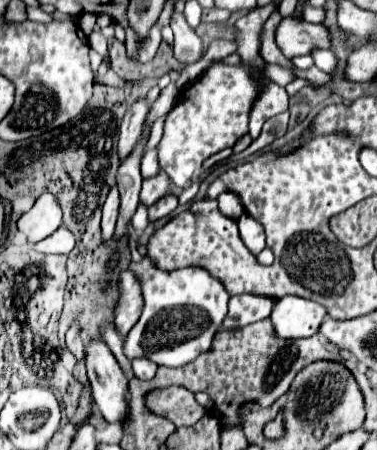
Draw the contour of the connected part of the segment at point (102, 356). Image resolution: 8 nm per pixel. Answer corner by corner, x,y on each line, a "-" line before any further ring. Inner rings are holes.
88,339
86,371
100,413
108,423
122,425
128,413
128,379
104,341

